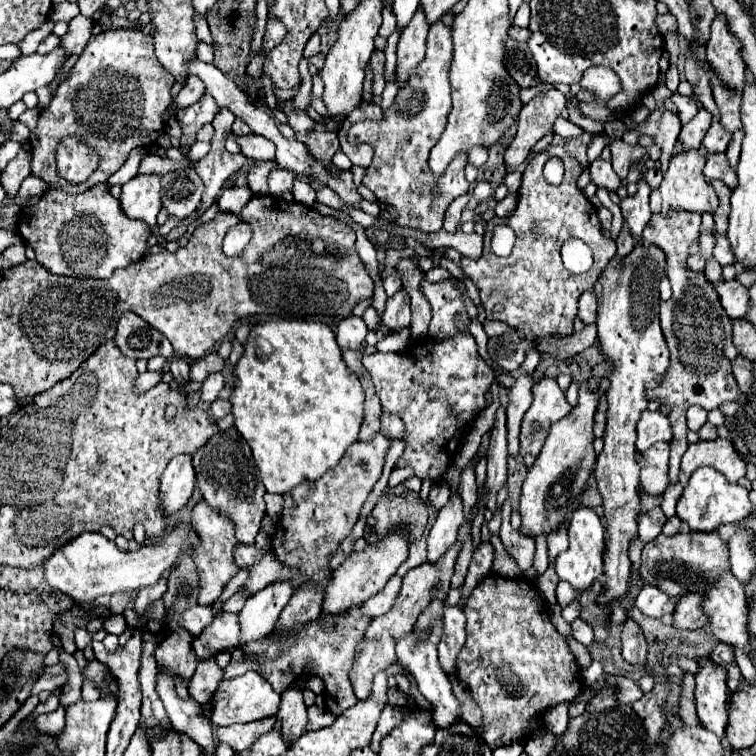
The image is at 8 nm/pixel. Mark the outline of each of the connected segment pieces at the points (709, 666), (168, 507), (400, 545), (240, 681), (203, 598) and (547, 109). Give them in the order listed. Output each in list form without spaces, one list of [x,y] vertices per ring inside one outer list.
[[[705,658],[705,664],[699,666],[697,672],[697,688],[695,688],[697,716],[701,726],[715,732],[719,738],[725,736],[729,696],[731,692],[727,692],[723,668],[715,666],[709,658]]]
[[[179,456],[169,462],[159,484],[159,508],[165,516],[175,514],[191,498],[195,488],[195,470],[191,470],[191,456]]]
[[[403,530],[389,534],[387,538],[379,540],[377,544],[369,544],[363,552],[353,552],[343,562],[343,566],[333,572],[333,578],[325,588],[321,612],[341,616],[341,614],[347,614],[351,608],[361,606],[367,598],[377,594],[387,584],[387,580],[395,574],[395,570],[407,560],[407,552],[409,552],[407,550],[407,534]]]
[[[245,672],[243,676],[219,682],[219,688],[213,696],[211,722],[215,726],[233,726],[237,722],[255,722],[255,720],[271,718],[277,716],[279,702],[281,696],[269,686],[267,680],[263,680],[263,676],[259,676],[257,672]]]
[[[203,500],[193,508],[191,524],[195,526],[195,530],[201,538],[199,548],[193,550],[193,562],[195,562],[195,568],[199,574],[197,602],[199,604],[213,604],[221,596],[225,584],[239,572],[239,566],[233,562],[233,548],[237,546],[235,536],[233,536],[233,526],[231,526],[231,522],[227,522],[227,518],[217,514],[217,510],[211,510],[207,506],[207,502],[203,502]]]
[[[559,90],[537,94],[519,114],[517,134],[505,150],[505,166],[519,166],[527,160],[535,142],[553,130],[553,122],[565,108],[565,96]]]

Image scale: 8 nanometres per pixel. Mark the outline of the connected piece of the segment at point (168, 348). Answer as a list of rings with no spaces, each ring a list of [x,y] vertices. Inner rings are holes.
[[[125,312],[117,322],[115,344],[123,352],[123,356],[139,360],[165,356],[173,358],[173,346],[165,334],[149,326],[143,318],[133,312]]]

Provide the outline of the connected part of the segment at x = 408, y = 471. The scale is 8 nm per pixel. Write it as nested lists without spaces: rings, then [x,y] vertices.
[[[395,467],[390,474],[388,486],[393,488],[397,486],[400,482],[403,482],[404,480],[413,476],[414,472],[412,468],[405,467],[398,469],[397,467]]]

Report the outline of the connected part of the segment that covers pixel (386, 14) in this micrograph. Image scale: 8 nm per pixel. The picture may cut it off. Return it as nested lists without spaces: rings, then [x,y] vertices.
[[[385,8],[385,10],[383,10],[383,24],[379,26],[379,36],[387,38],[387,36],[395,30],[395,26],[397,26],[397,20],[395,20],[393,10],[391,10],[391,8]]]

